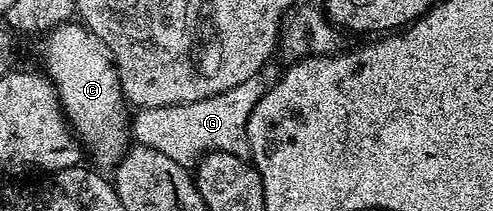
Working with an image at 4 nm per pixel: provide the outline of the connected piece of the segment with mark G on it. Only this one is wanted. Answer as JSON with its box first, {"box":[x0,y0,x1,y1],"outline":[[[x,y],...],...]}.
{"box":[131,77,265,168],"outline":[[[258,77],[247,79],[233,90],[221,91],[193,103],[138,109],[131,120],[132,137],[136,143],[149,146],[186,168],[210,151],[236,153],[238,147],[246,143],[248,116],[265,91],[260,82]]]}

